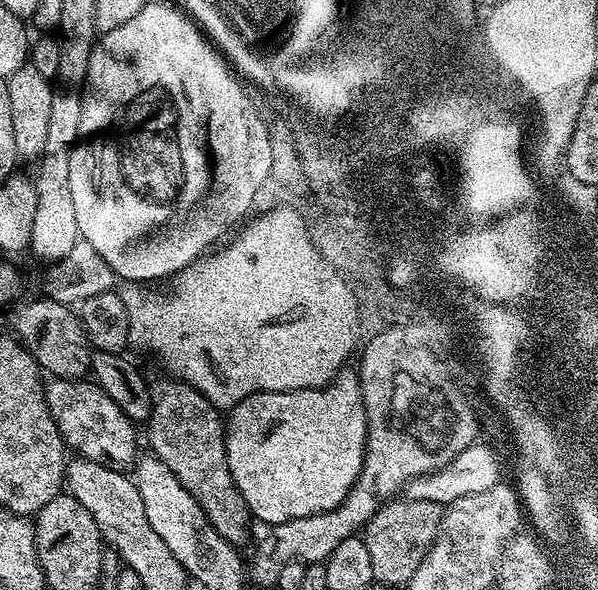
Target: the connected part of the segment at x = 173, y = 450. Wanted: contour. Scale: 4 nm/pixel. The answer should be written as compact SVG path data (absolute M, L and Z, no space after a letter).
M174 379L159 381L150 386L151 415L145 422L150 452L180 481L203 508L208 522L217 535L234 547L242 547L251 533L253 518L245 499L233 483L227 466L225 421L214 408L190 385Z

